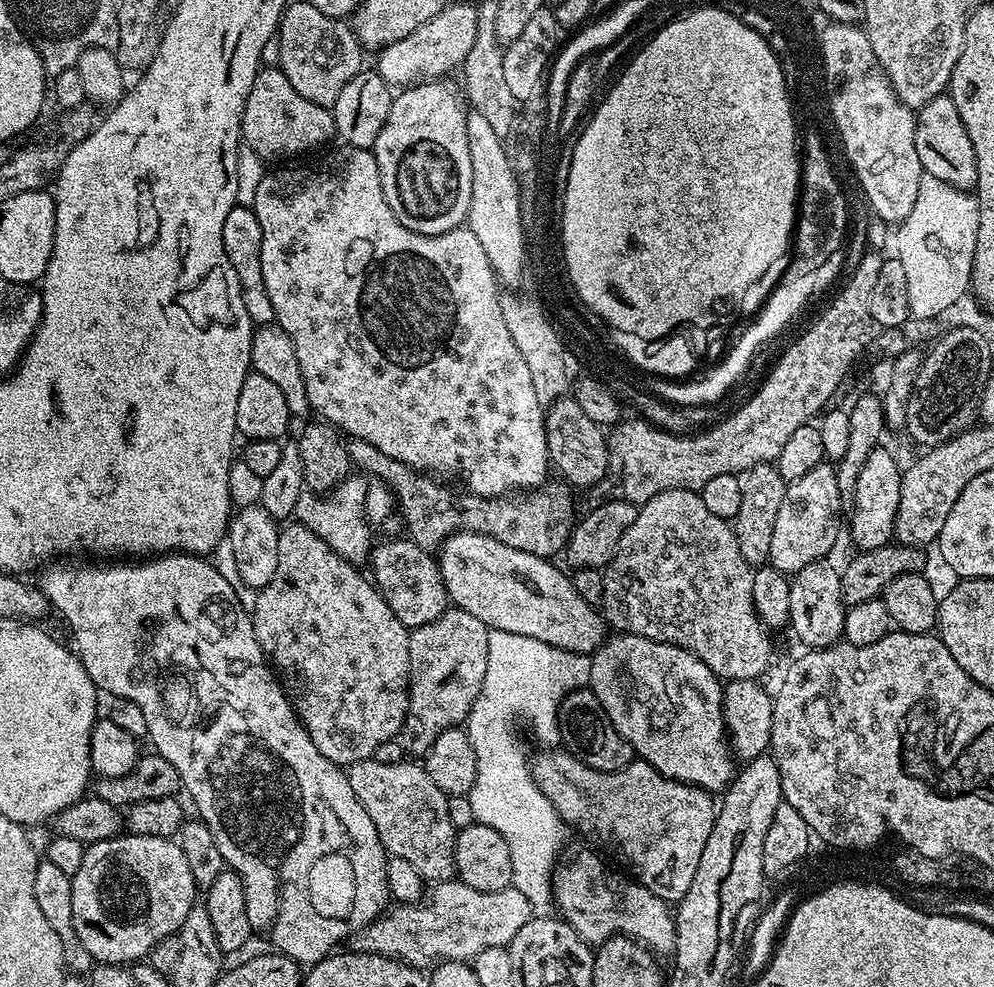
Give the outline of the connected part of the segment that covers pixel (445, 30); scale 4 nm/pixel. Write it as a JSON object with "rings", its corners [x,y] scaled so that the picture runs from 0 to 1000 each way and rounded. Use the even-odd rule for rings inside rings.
{"rings":[[[453,2],[433,22],[425,22],[416,34],[408,34],[408,39],[400,39],[400,43],[392,43],[392,47],[381,50],[382,57],[376,65],[377,72],[391,87],[405,91],[415,85],[450,78],[464,68],[477,46],[481,33],[480,5],[459,4]]]}

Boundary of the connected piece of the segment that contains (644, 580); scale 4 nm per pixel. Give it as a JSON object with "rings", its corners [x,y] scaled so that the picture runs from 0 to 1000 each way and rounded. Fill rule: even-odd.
{"rings":[[[679,494],[663,498],[643,512],[638,529],[630,541],[626,541],[626,549],[622,549],[618,565],[607,576],[606,623],[625,641],[649,644],[694,659],[706,667],[725,690],[761,689],[777,669],[777,644],[759,618],[758,579],[742,555],[737,532],[722,525],[722,521],[714,521],[703,497]]]}

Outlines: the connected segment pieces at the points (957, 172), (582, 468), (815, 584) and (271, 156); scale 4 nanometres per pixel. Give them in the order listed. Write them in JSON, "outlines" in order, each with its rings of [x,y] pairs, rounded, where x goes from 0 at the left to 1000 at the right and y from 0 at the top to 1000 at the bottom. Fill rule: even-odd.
{"outlines":[[[[947,95],[936,99],[936,103],[924,110],[920,152],[924,152],[924,164],[933,177],[961,190],[981,191],[984,168],[980,148],[976,148],[976,136],[972,136],[972,128],[968,128],[968,119],[964,117],[964,107],[960,107],[957,96]]],[[[563,402],[550,412],[548,434],[552,467],[574,493],[596,492],[611,483],[614,457],[606,440],[607,435],[587,418],[578,402]]],[[[830,565],[807,573],[795,588],[795,618],[793,630],[795,640],[809,651],[810,658],[833,657],[842,651],[849,642],[849,621],[851,613],[847,606],[846,576]]],[[[266,67],[258,74],[256,87],[252,87],[241,137],[244,145],[256,152],[263,162],[286,164],[289,158],[302,158],[335,141],[338,138],[338,122],[331,110],[304,99],[304,95],[292,87],[292,79],[288,79],[281,67]]]]}

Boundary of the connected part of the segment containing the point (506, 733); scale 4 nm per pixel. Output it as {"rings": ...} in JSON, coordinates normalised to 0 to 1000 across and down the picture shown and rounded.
{"rings":[[[492,639],[489,687],[485,687],[485,699],[481,699],[469,730],[479,773],[477,796],[470,804],[477,829],[479,834],[493,837],[493,841],[501,841],[509,849],[509,857],[513,857],[515,899],[529,906],[539,922],[550,921],[547,919],[556,915],[555,890],[567,859],[569,836],[554,815],[527,815],[527,798],[538,799],[539,793],[531,762],[519,743],[519,733],[528,729],[543,746],[558,743],[567,704],[578,697],[593,696],[595,674],[595,664],[565,659],[525,642]]]}

